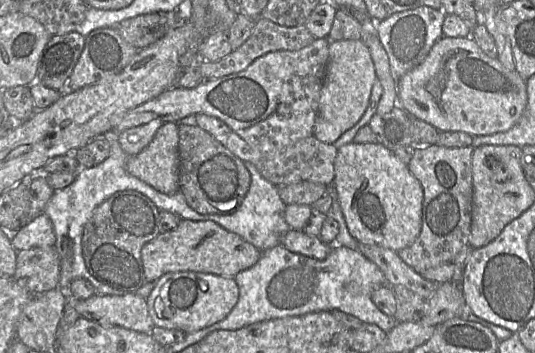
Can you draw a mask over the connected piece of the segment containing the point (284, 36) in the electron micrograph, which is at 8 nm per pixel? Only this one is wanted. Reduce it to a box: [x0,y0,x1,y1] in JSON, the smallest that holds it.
[199,17,314,80]

